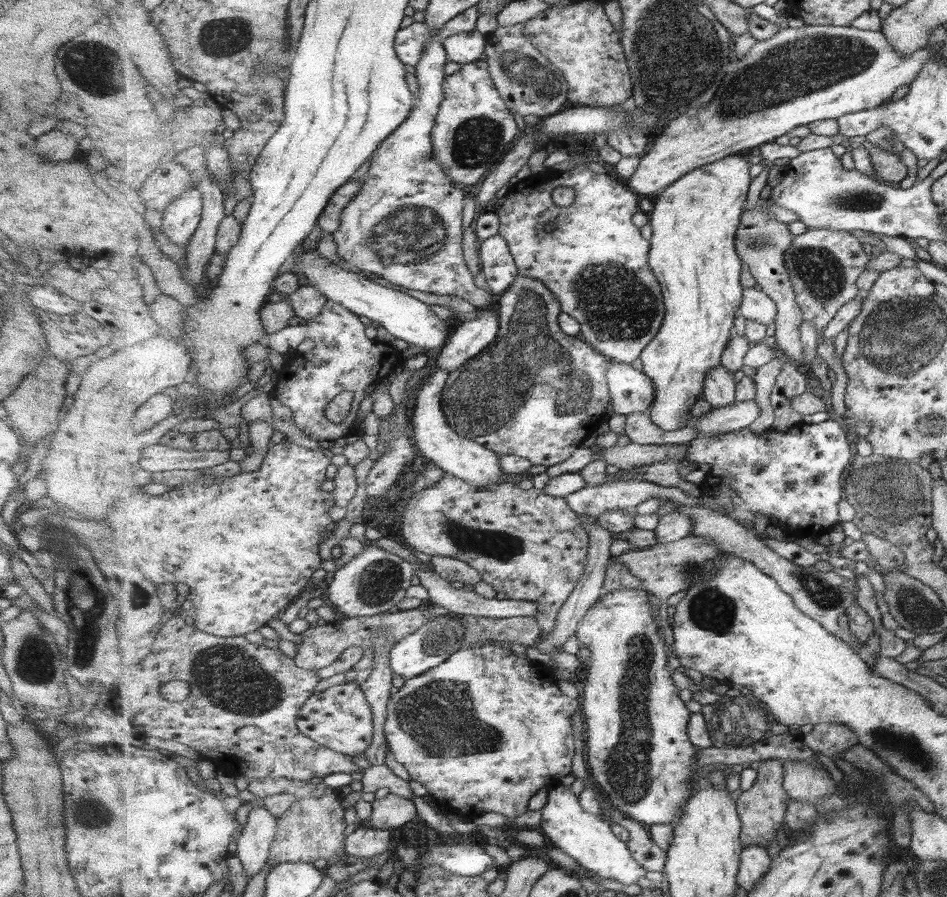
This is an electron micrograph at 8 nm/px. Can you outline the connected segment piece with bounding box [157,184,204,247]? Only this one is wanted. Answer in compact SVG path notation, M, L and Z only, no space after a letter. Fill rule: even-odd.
M195 184L171 202L157 221L171 242L185 247L202 221L203 209L204 198Z

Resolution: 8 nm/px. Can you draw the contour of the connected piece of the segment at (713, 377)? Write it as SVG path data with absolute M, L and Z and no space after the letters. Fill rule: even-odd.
M719 363L714 369L711 369L704 380L704 391L702 396L705 397L714 408L721 408L736 403L737 380L731 369Z

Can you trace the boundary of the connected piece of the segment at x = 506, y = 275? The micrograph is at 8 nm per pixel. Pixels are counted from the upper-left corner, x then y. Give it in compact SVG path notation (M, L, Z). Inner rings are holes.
M496 234L482 241L480 259L489 290L495 295L509 291L519 274L516 260L505 238Z

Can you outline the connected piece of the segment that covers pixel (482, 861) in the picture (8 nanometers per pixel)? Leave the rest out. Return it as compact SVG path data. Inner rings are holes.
M478 842L432 845L418 860L422 864L442 866L459 876L479 876L496 867L495 860L478 845Z

